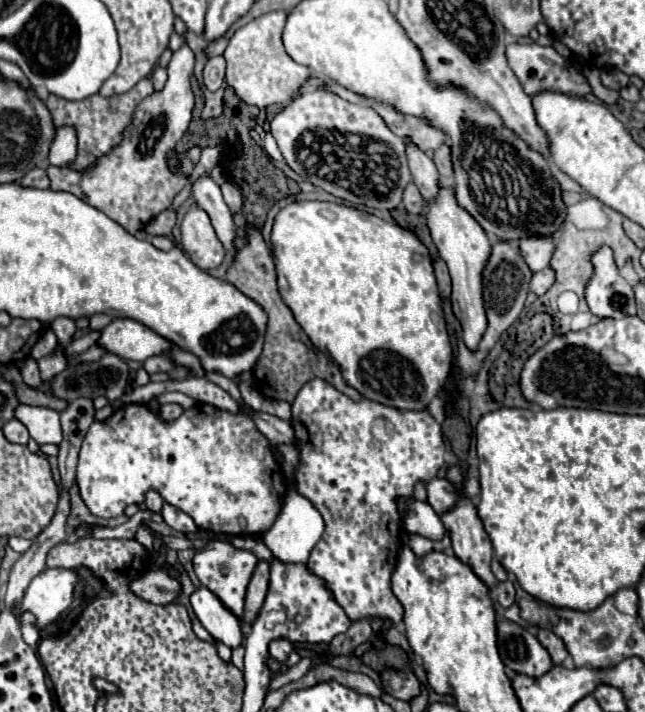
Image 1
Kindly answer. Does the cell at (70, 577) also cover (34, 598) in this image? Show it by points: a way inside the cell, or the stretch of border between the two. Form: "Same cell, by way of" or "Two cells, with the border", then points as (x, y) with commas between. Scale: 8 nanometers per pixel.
Same cell, by way of (41, 604)

